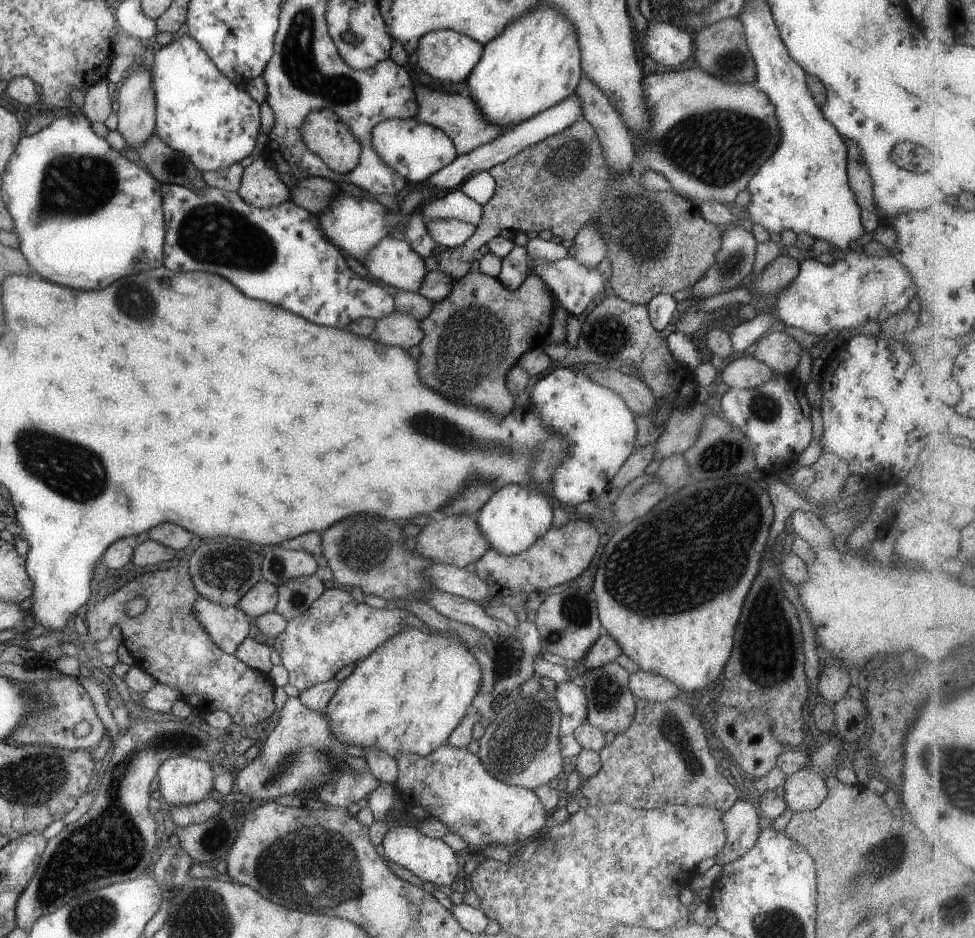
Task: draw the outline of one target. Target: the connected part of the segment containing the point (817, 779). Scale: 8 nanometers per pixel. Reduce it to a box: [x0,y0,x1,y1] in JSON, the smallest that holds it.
[784,767,827,812]

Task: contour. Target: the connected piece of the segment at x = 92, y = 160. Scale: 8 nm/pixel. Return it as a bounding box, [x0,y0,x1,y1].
[4,112,166,290]

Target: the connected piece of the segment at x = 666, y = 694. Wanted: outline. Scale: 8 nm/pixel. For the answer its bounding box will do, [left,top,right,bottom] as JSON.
[628,669,682,703]

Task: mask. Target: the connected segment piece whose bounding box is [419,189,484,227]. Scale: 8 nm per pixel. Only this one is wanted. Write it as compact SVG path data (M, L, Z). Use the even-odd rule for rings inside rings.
M456 189L430 204L423 202L421 205L419 207L422 210L422 216L424 216L424 223L430 222L434 218L454 218L478 227L484 215L484 209L478 202Z

